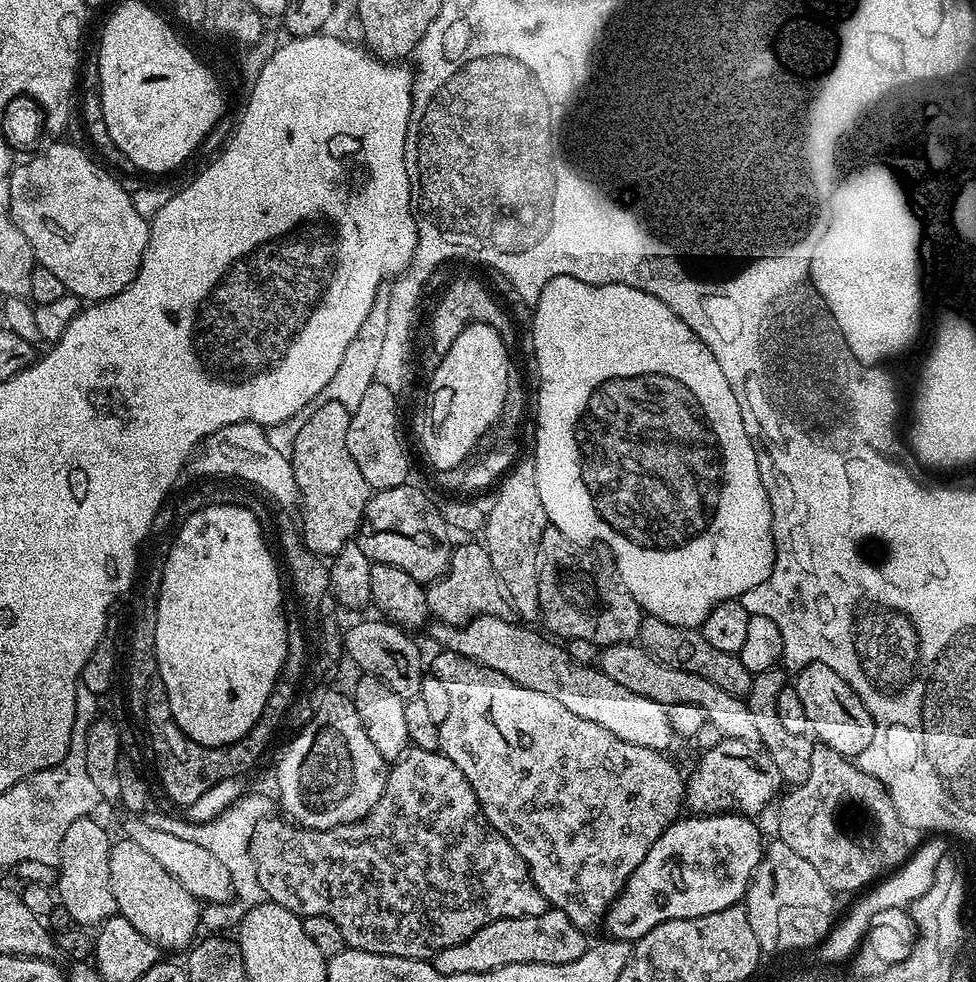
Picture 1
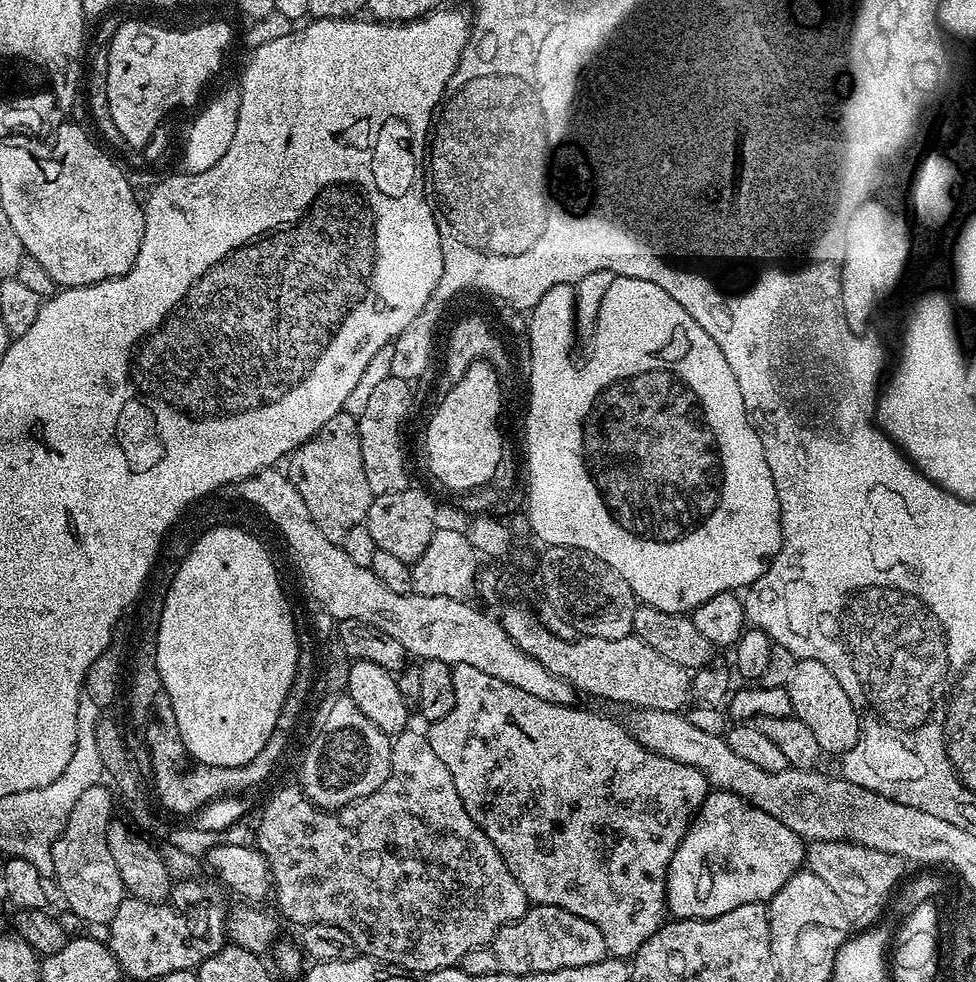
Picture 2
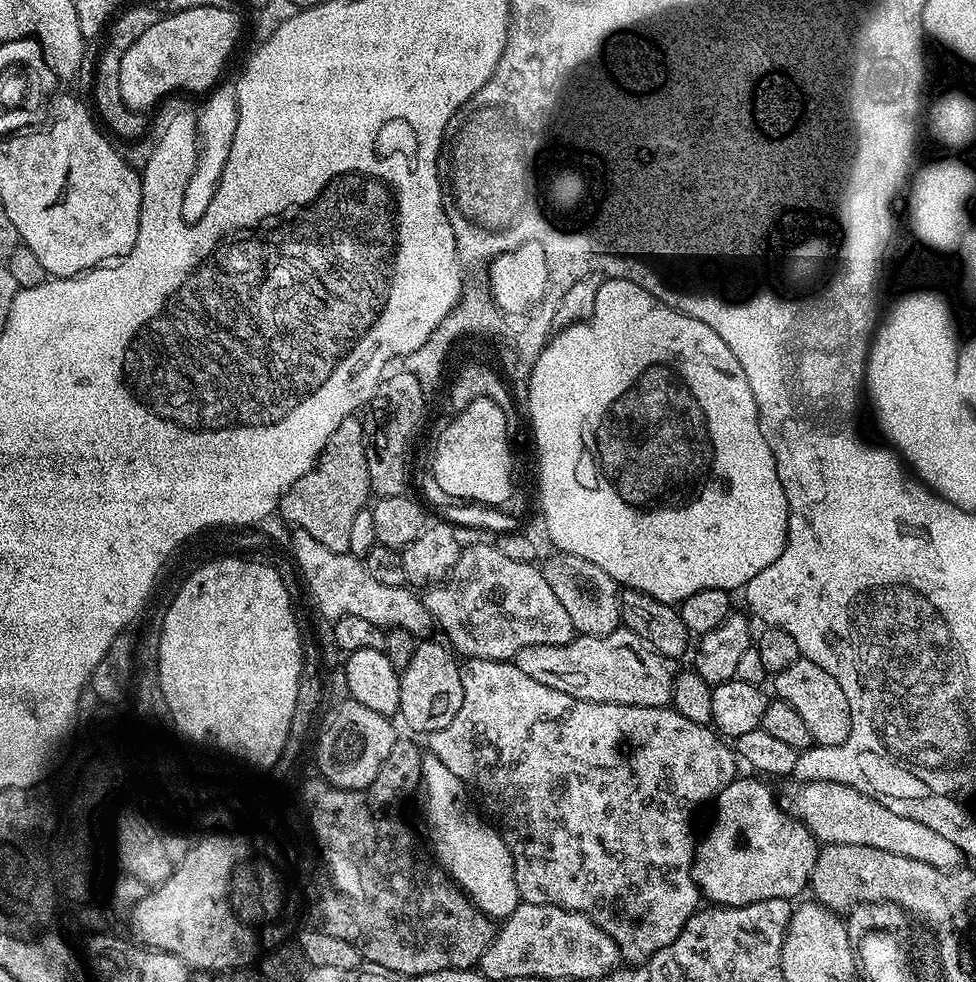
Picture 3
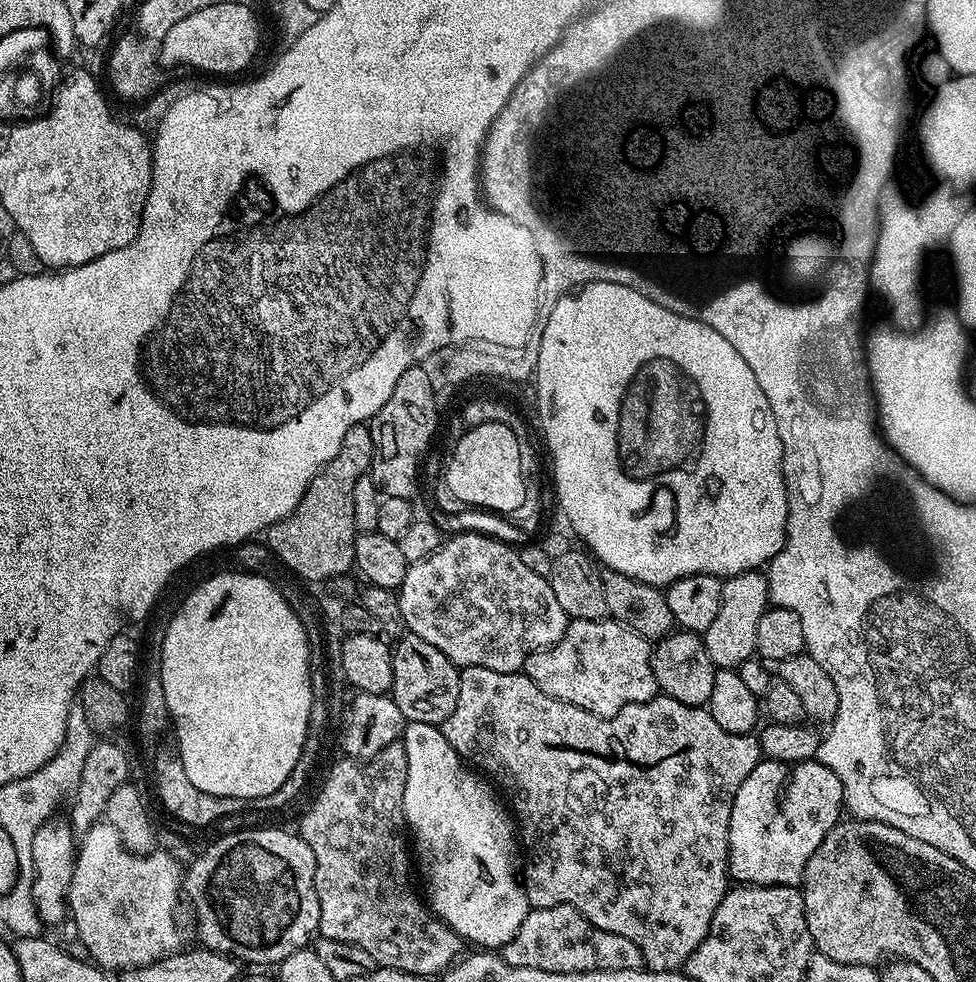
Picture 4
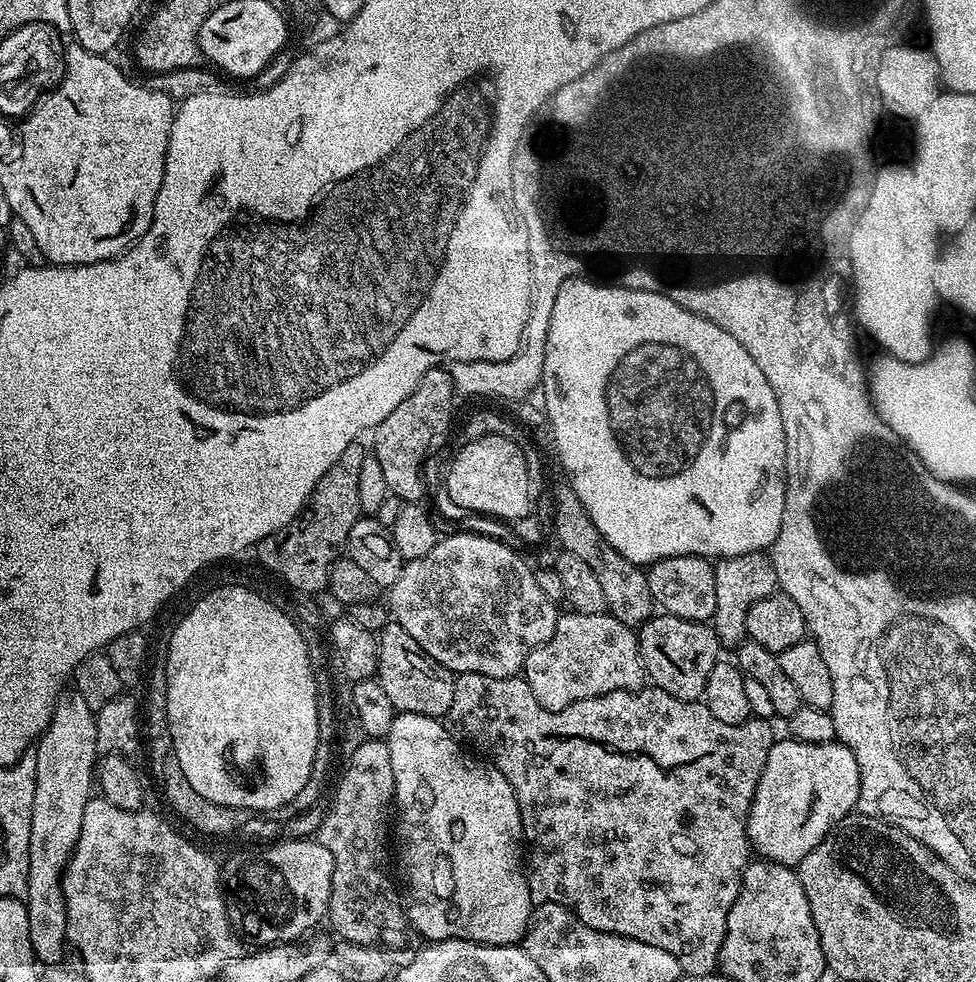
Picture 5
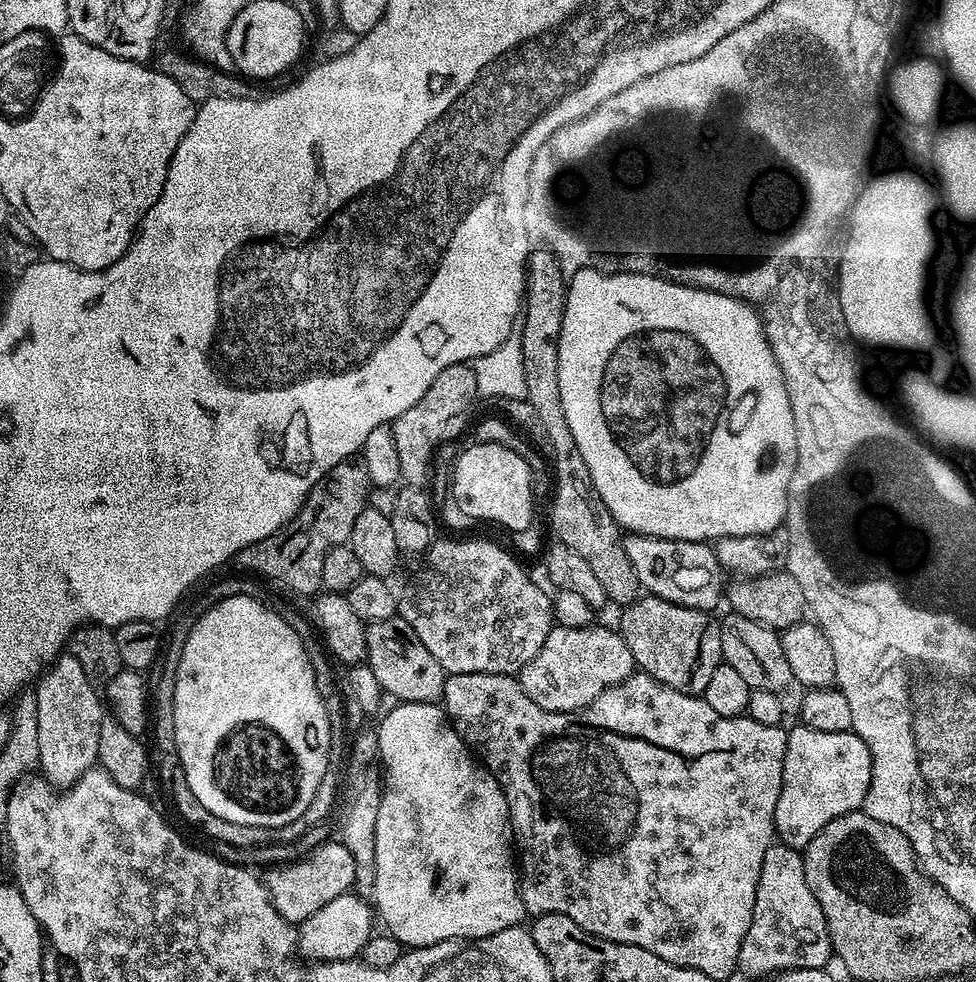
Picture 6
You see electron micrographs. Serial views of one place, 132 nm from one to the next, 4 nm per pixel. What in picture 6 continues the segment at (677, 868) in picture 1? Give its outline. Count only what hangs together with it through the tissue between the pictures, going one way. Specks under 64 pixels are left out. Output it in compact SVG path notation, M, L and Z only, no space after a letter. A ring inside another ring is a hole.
M797 723L787 729L786 758L782 766L782 794L774 806L779 843L805 849L818 830L834 818L863 809L872 777L872 755L862 738L851 730L827 732Z

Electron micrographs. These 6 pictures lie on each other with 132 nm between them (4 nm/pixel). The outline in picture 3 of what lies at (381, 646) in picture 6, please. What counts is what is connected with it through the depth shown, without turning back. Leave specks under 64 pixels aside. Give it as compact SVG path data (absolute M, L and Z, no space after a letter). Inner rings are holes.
M424 638L417 643L410 666L400 672L399 719L404 719L416 732L427 734L437 732L450 722L462 707L461 661L457 653L447 643Z

